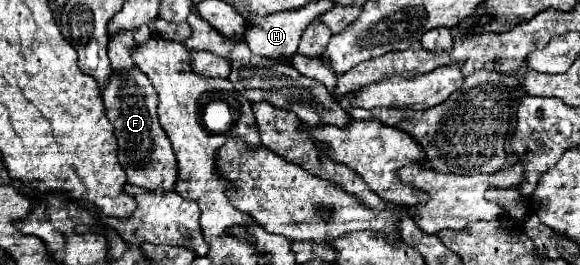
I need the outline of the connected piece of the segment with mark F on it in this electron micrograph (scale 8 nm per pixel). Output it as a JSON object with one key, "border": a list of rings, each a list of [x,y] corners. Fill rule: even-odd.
{"border":[[[132,67],[130,71],[122,73],[112,73],[102,99],[108,119],[114,125],[114,135],[118,139],[118,161],[126,171],[128,183],[150,191],[174,189],[178,175],[176,157],[168,135],[158,123],[158,97],[148,77],[138,67]]]}

